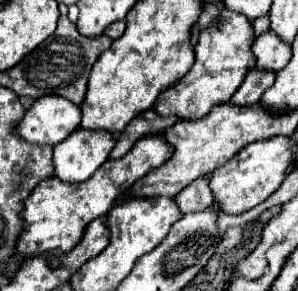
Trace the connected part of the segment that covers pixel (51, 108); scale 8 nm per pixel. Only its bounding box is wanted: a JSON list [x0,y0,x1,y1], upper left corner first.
[18,96,82,144]

